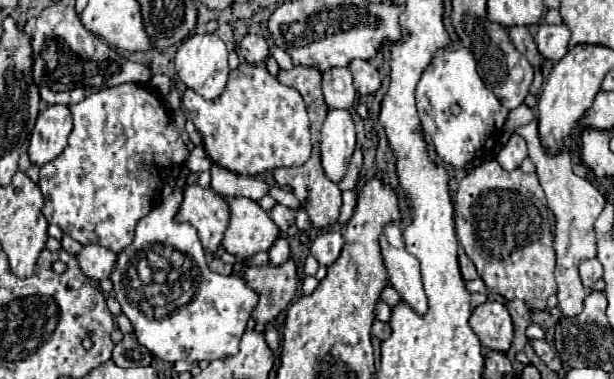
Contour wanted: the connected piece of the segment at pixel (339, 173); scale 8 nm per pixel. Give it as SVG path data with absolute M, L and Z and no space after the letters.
M330 110L322 126L322 166L330 180L340 182L356 146L356 128L348 110Z

